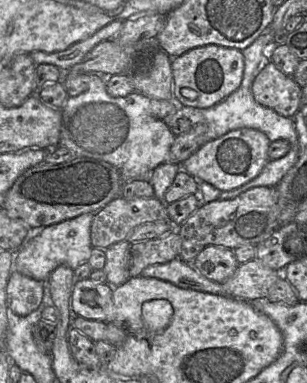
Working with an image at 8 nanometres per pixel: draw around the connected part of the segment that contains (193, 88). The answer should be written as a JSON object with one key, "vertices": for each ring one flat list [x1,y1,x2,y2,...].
{"vertices":[[218,45,193,48,171,60,173,96,179,106,209,108,233,93,241,84,244,72,242,51]]}

